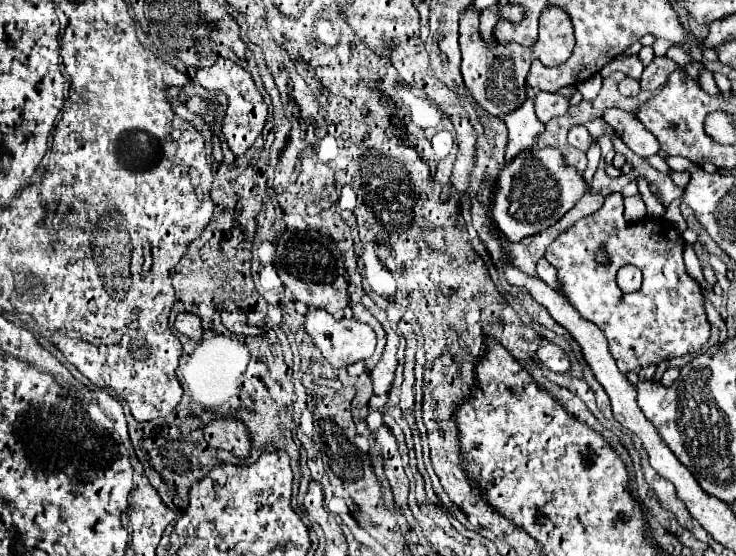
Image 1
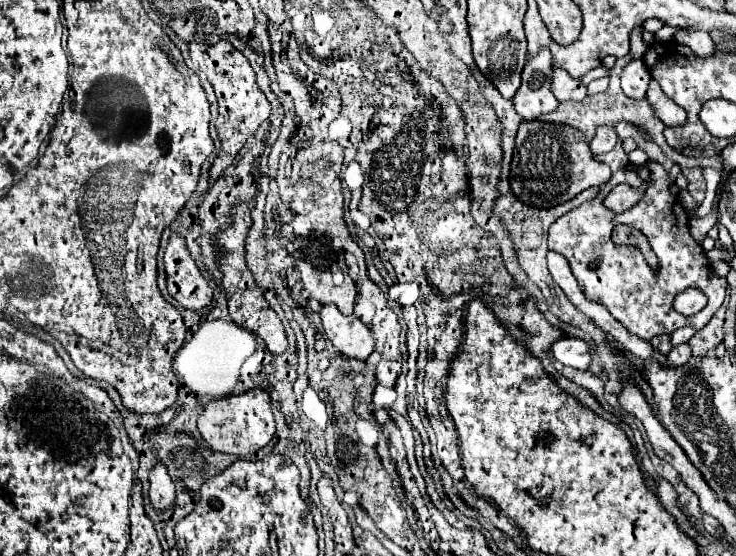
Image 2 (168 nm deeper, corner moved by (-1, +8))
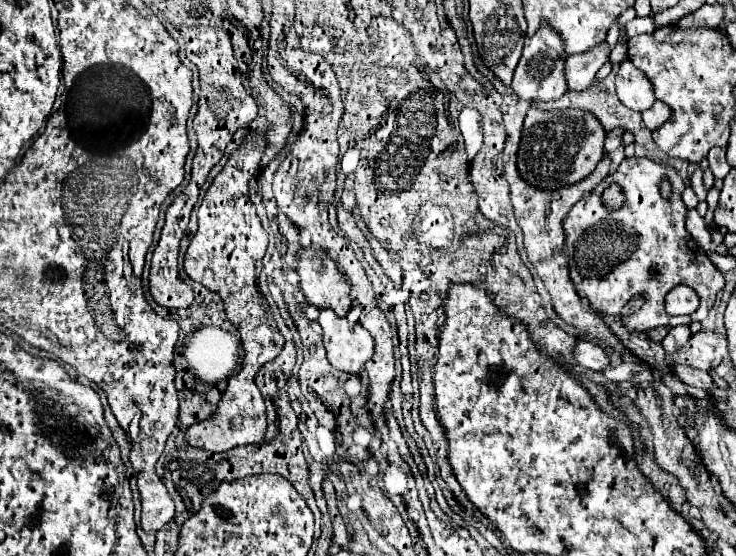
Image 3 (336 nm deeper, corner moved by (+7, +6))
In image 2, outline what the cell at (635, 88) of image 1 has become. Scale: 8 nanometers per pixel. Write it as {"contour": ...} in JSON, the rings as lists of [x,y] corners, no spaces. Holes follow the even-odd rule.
{"contour":[[[633,58],[621,72],[621,88],[625,92],[625,96],[635,98],[635,100],[643,100],[649,88],[649,70],[645,68],[641,58]]]}

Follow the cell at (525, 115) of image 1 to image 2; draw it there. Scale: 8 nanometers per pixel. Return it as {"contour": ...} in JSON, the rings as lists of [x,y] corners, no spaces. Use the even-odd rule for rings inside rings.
{"contour":[[[541,48],[535,56],[529,56],[521,74],[521,86],[513,96],[513,104],[525,120],[541,118],[559,106],[559,100],[551,92],[551,70],[553,56],[549,48]]]}

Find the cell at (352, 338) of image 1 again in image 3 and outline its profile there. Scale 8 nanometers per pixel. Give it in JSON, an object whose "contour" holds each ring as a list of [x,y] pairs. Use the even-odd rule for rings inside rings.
{"contour":[[[321,310],[319,320],[323,328],[323,346],[329,362],[347,374],[359,374],[365,362],[373,356],[373,338],[361,324],[351,324],[339,318],[333,310]]]}

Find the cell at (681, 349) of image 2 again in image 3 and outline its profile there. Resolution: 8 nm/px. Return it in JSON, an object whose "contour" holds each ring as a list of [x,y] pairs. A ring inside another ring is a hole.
{"contour":[[[677,326],[677,328],[671,328],[669,334],[665,336],[663,340],[663,348],[667,354],[673,354],[677,350],[681,350],[691,338],[691,332],[689,332],[689,326]]]}

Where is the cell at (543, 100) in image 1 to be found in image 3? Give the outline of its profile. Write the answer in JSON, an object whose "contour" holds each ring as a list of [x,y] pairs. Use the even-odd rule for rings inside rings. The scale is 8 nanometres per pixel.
{"contour":[[[601,42],[589,52],[573,54],[565,62],[565,80],[569,92],[581,92],[593,84],[593,78],[597,70],[607,62],[609,58],[609,46],[607,42]]]}

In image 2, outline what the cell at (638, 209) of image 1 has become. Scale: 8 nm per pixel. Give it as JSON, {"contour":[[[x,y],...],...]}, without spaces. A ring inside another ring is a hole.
{"contour":[[[543,120],[521,122],[515,154],[511,162],[511,188],[519,200],[535,208],[551,208],[571,200],[591,186],[601,186],[611,178],[607,164],[595,160],[583,132],[569,124],[553,124]]]}

